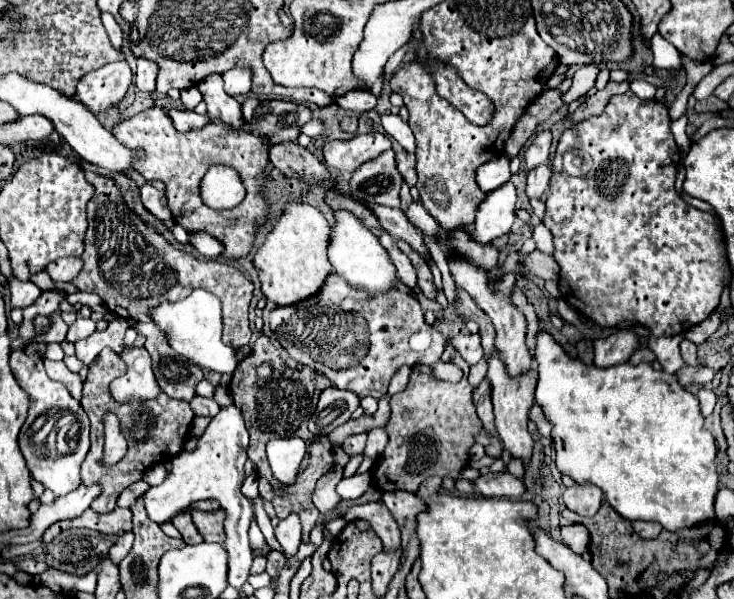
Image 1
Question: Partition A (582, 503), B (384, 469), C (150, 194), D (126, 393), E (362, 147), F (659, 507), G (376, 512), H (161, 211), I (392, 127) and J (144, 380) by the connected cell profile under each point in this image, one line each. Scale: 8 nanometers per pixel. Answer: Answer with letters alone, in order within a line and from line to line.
A
B
C H
D J
E
F
G
I

